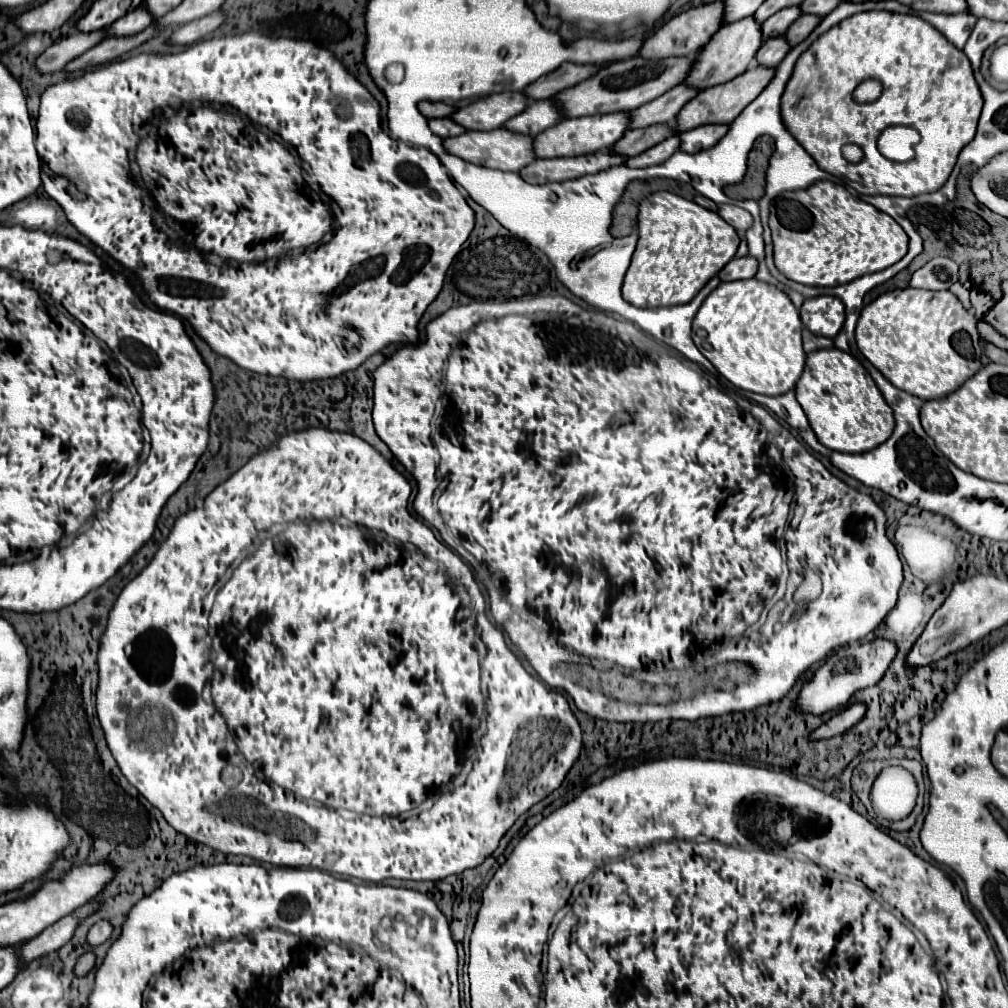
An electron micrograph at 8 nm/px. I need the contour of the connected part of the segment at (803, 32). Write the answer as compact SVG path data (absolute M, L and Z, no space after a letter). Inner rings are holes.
M803 14L799 20L795 20L793 24L791 24L791 28L787 30L787 40L789 40L789 44L791 46L797 46L799 42L803 42L811 32L813 32L813 28L817 26L821 22L821 18L819 16L815 16L815 14Z

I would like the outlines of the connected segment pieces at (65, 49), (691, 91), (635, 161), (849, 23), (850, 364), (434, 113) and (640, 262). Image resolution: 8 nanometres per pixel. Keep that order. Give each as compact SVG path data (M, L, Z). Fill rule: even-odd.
M109 28L93 30L93 32L73 32L71 36L55 42L51 48L47 48L37 58L37 68L41 74L53 74L57 70L63 70L67 62L75 60L83 52L91 50L99 42L103 42L109 36Z
M687 84L671 88L661 98L655 98L653 102L647 102L645 106L631 110L631 128L645 128L663 122L673 124L673 118L677 118L679 108L693 100L699 92L701 92L699 88Z
M671 136L663 142L659 142L659 146L653 146L651 150L645 150L643 154L635 156L635 158L629 158L625 166L629 168L647 168L647 166L655 166L659 162L665 162L667 158L671 158L671 154L675 154L681 146L681 140L679 136Z
M871 10L839 22L829 32L821 34L809 46L809 50L801 54L781 98L781 116L787 130L815 158L819 168L827 170L837 178L845 178L847 186L851 186L855 194L885 194L911 198L935 192L947 182L959 152L975 136L981 106L983 98L973 78L971 62L959 48L951 46L951 42L947 42L943 34L939 34L919 16ZM865 80L877 80L883 86L883 92L875 102L857 102L853 98L855 88ZM893 124L907 124L921 134L921 142L917 144L917 156L909 162L893 162L885 158L877 148L877 138L885 128ZM845 144L857 144L863 150L863 160L855 164L845 160L841 152Z
M839 348L807 354L803 376L795 386L797 402L805 410L817 440L837 452L869 452L883 444L893 428L893 410L883 400L863 364Z
M421 102L419 110L427 118L445 118L445 116L451 116L455 112L455 106L445 104L445 102L433 102L433 104L431 102Z
M655 192L639 204L637 228L639 228L639 240L623 280L623 298L639 308L675 306L691 302L693 296L735 256L739 246L739 236L735 228L729 226L723 218L719 218L719 214L705 210L699 204L671 192Z

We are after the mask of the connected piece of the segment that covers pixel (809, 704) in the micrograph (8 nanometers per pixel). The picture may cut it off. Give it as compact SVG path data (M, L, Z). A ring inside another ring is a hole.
M877 638L875 642L865 642L859 646L845 646L837 650L823 662L823 666L815 672L813 680L803 686L801 698L797 704L799 710L811 712L811 714L823 714L823 712L829 712L847 704L853 692L877 684L895 656L897 656L897 644L885 638Z

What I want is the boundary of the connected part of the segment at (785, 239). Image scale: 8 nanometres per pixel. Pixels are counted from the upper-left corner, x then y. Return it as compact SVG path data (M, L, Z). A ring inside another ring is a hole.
M827 180L827 186L823 186L821 182L815 182L805 190L787 192L783 194L781 202L777 198L773 202L769 226L773 232L777 270L785 274L789 280L795 280L807 286L847 284L863 274L885 270L887 266L893 266L895 262L899 262L899 258L907 254L907 244L909 244L907 234L889 214L855 198L853 194L849 194L845 186L835 182L829 184L829 180Z

